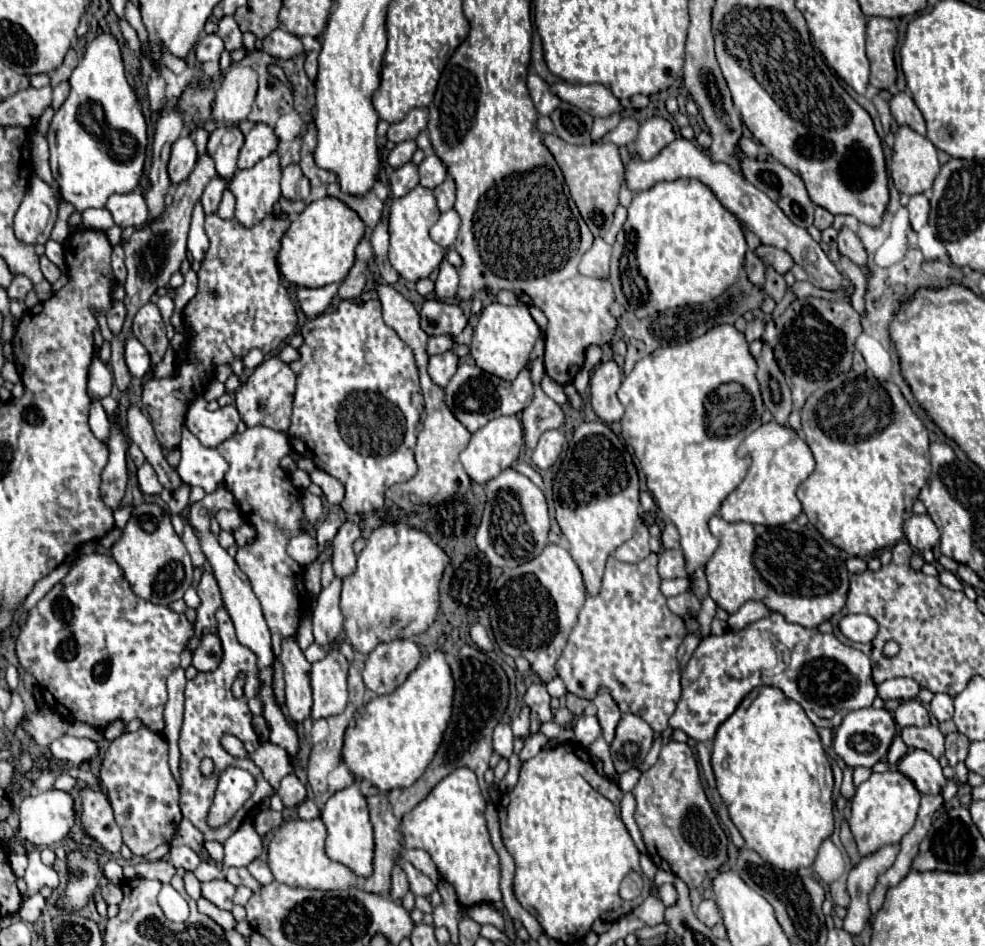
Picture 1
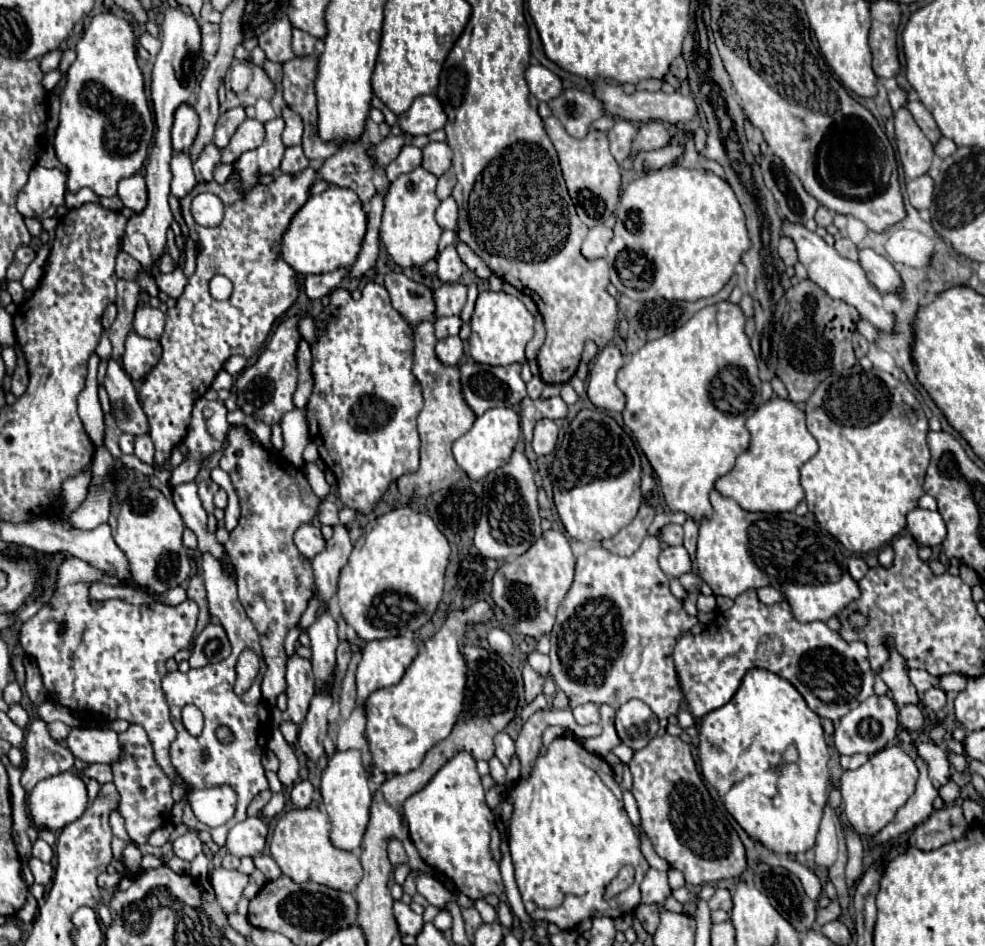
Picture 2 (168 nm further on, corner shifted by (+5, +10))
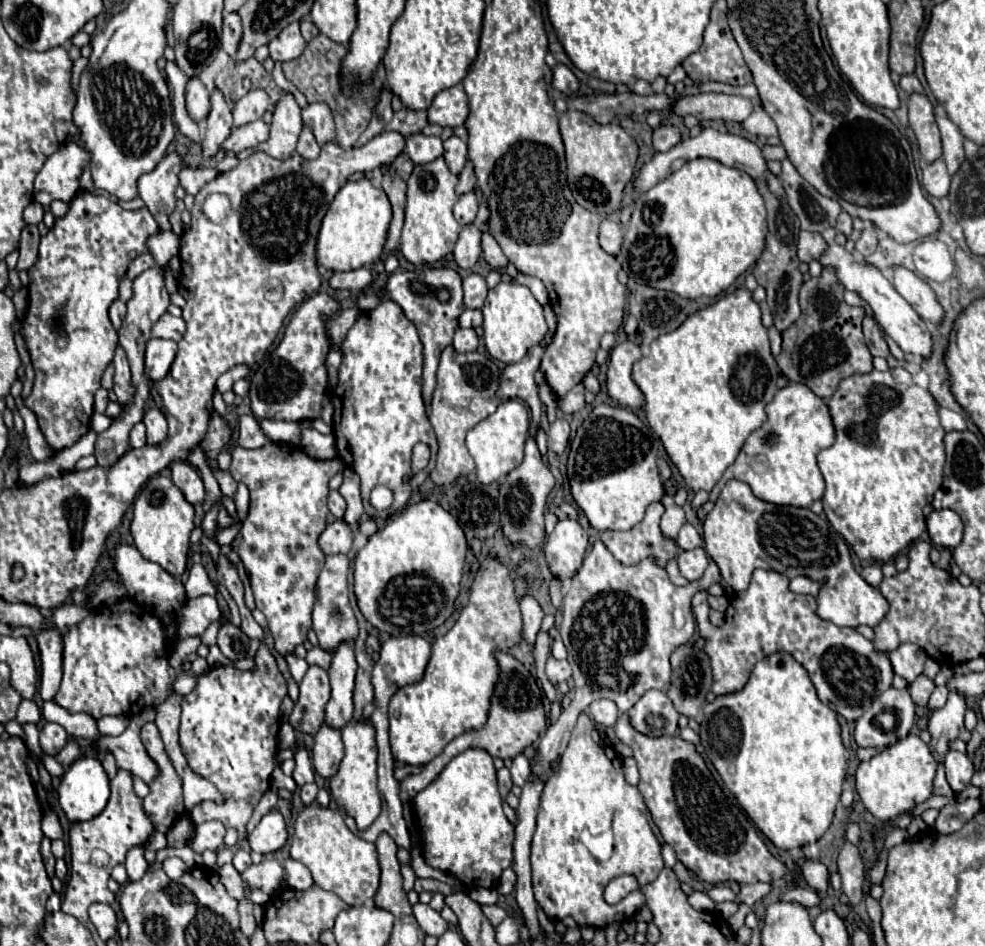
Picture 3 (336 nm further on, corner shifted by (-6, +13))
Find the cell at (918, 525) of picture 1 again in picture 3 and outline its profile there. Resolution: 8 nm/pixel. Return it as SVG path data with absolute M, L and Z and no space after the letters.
M937 509L937 511L931 511L931 515L927 517L927 531L935 545L953 549L961 543L963 523L955 511Z

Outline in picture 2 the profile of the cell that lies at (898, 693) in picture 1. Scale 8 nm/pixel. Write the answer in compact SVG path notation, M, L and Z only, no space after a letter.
M908 670L908 676L910 676L910 680L912 680L912 684L916 686L918 692L926 692L932 686L940 688L940 678L928 674L926 670Z

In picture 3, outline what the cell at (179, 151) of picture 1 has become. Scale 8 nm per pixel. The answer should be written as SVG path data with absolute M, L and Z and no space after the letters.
M189 79L187 83L187 113L195 123L201 123L207 115L209 115L209 91L205 89L205 85L199 79Z

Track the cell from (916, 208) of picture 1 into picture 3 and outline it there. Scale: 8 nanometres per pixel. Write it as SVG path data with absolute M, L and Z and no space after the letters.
M937 159L935 163L931 163L923 169L923 187L929 195L933 195L937 199L945 197L949 191L949 183L951 183L951 175L949 175L943 159Z

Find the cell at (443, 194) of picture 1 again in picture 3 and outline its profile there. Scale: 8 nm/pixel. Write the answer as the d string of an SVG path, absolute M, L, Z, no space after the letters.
M467 163L457 177L459 177L459 183L455 187L457 195L463 195L463 193L467 193L467 191L471 191L475 187L475 173L473 173L473 165L471 163Z

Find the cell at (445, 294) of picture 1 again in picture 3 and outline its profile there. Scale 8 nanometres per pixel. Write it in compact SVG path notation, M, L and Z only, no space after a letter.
M475 225L463 227L453 249L453 257L461 269L471 269L477 263L481 257L481 231Z

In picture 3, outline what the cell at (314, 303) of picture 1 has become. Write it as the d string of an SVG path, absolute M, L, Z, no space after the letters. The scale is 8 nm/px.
M367 267L347 271L347 273L333 273L329 285L333 289L349 289L349 291L363 291L371 283L371 271Z

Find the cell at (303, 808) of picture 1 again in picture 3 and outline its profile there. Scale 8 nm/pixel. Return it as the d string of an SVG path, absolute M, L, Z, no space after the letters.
M307 783L307 785L303 785L303 787L301 787L301 801L303 801L305 805L311 805L311 803L315 801L315 797L317 797L317 791L319 791L317 783Z

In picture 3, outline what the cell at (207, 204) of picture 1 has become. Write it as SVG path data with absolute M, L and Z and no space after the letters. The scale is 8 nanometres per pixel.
M213 89L211 93L211 111L205 123L207 123L207 129L201 141L201 149L203 149L203 159L211 159L219 153L221 143L229 137L231 123L233 123L231 109L217 89Z

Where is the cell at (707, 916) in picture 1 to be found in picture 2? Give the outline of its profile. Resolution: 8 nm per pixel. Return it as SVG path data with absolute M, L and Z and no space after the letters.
M718 888L716 890L716 894L708 900L708 906L710 906L710 910L726 910L726 912L730 912L732 910L732 894L730 894L730 890L728 888Z

